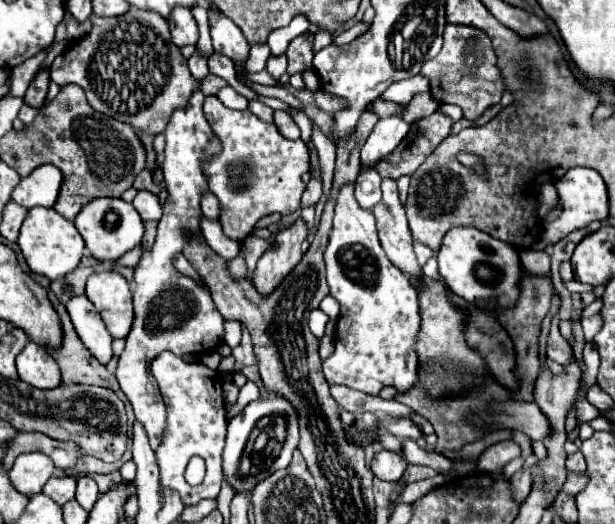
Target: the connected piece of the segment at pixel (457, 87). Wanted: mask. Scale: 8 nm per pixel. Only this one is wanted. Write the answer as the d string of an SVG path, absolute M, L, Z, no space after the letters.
M446 25L444 47L438 57L422 65L422 75L430 79L430 93L440 103L454 103L462 109L468 121L476 121L486 109L500 103L504 83L496 67L494 49L488 43L480 43L480 33L466 25Z

